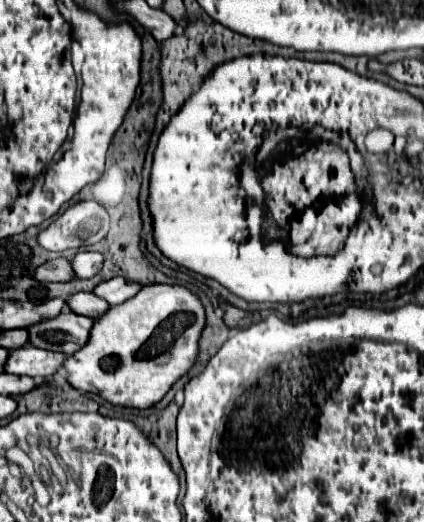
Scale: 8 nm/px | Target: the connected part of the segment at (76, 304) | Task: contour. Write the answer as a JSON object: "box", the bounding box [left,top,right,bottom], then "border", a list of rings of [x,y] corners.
{"box":[66,293,110,319],"border":[[[74,293],[72,297],[66,299],[66,305],[68,305],[70,311],[74,311],[78,315],[92,317],[92,319],[102,315],[110,307],[104,299],[96,297],[94,293]]]}

